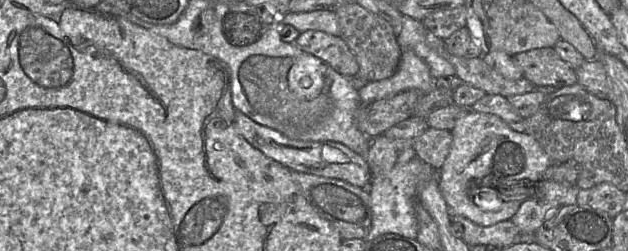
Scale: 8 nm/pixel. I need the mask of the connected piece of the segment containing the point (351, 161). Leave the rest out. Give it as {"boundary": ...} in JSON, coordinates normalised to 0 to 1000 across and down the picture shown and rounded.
{"boundary":[[[376,434],[374,510],[379,534],[404,590],[463,681],[533,709],[575,749],[584,749],[591,729],[592,701],[583,637],[543,570],[467,558],[439,518],[404,486]]]}

